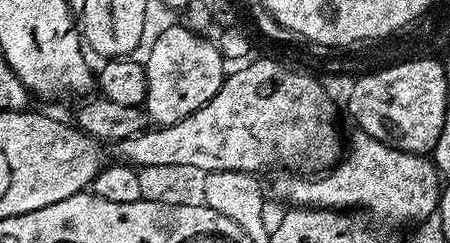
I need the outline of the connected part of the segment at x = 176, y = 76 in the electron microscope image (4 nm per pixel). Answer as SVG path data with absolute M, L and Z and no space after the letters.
M194 28L191 29L163 29L155 37L155 42L151 45L151 50L147 53L145 68L147 70L147 96L145 98L145 112L147 120L152 126L166 127L193 115L217 91L223 86L225 76L224 57L219 54L218 44L212 44L203 36L200 36Z

